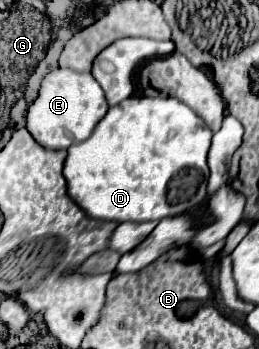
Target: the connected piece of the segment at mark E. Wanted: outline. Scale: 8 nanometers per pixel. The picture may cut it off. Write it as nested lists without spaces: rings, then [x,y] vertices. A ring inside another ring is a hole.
[[[54,69],[42,79],[38,97],[28,107],[26,129],[46,149],[68,149],[72,143],[88,139],[106,111],[108,103],[104,91],[92,73]]]

